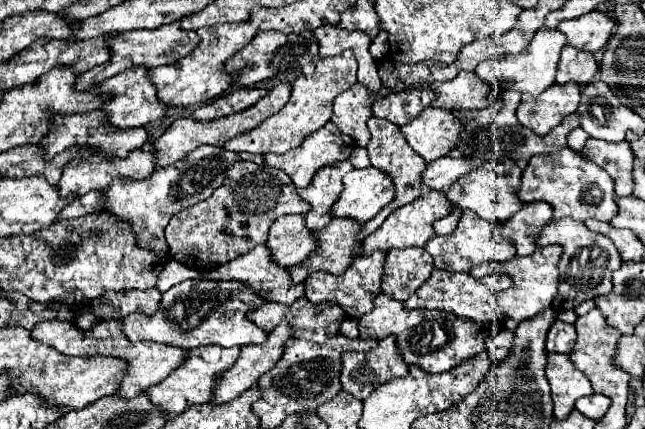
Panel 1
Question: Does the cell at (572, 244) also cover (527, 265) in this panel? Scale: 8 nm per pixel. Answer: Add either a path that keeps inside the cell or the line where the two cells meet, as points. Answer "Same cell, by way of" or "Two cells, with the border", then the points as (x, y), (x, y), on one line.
Two cells, with the border (537, 246), (559, 245), (563, 248), (559, 263), (557, 264), (559, 281), (557, 295), (553, 300), (552, 307)

